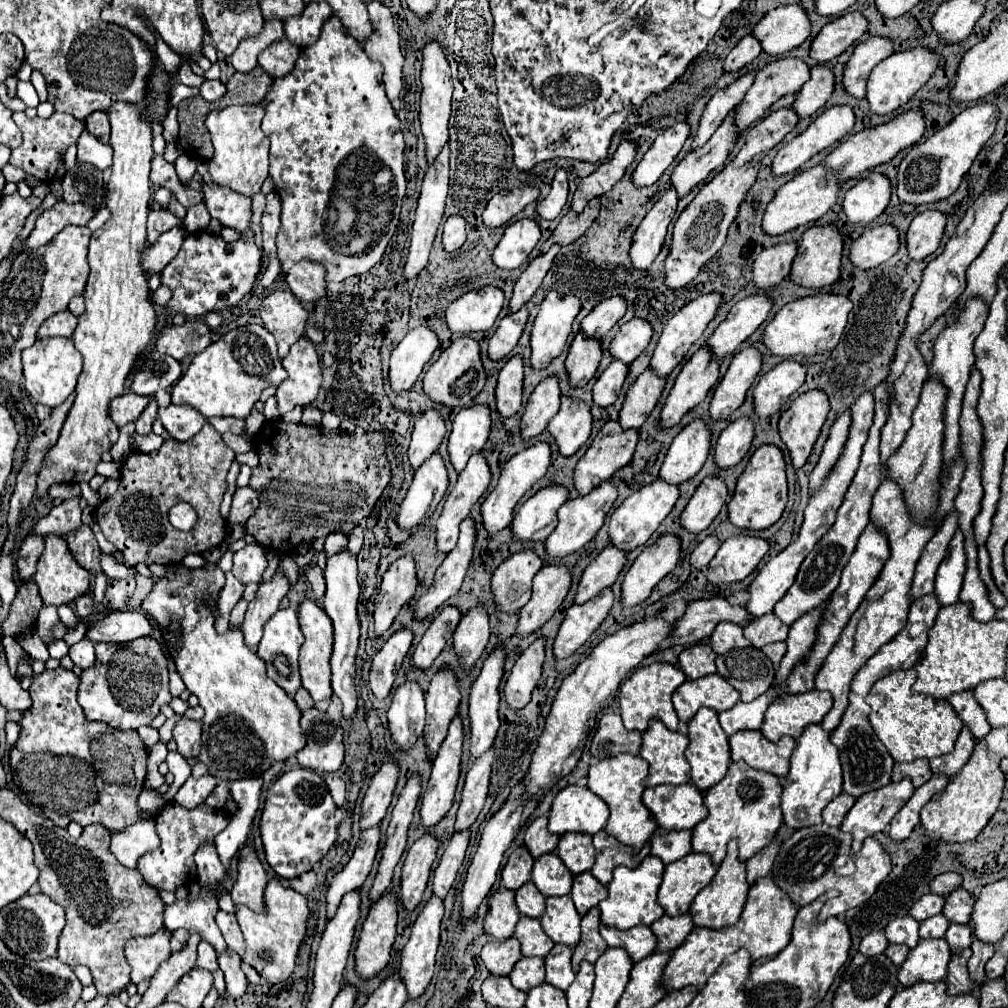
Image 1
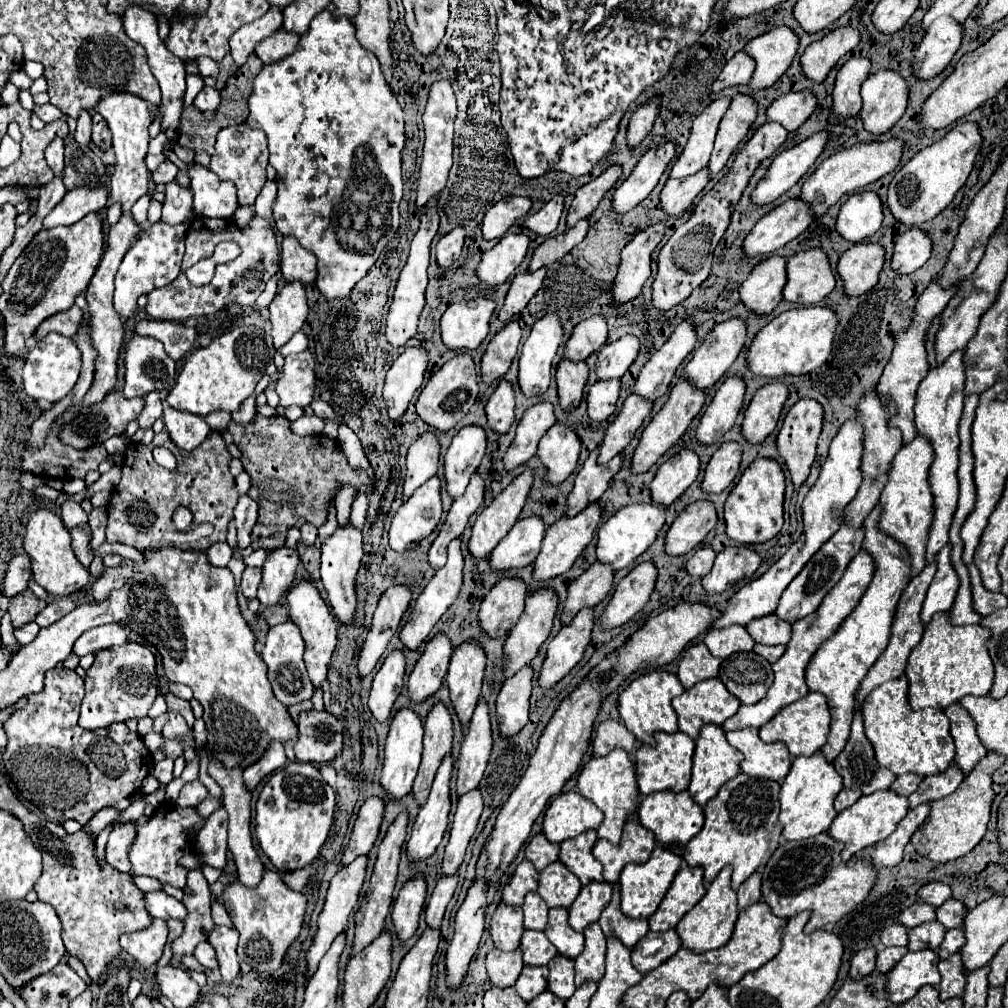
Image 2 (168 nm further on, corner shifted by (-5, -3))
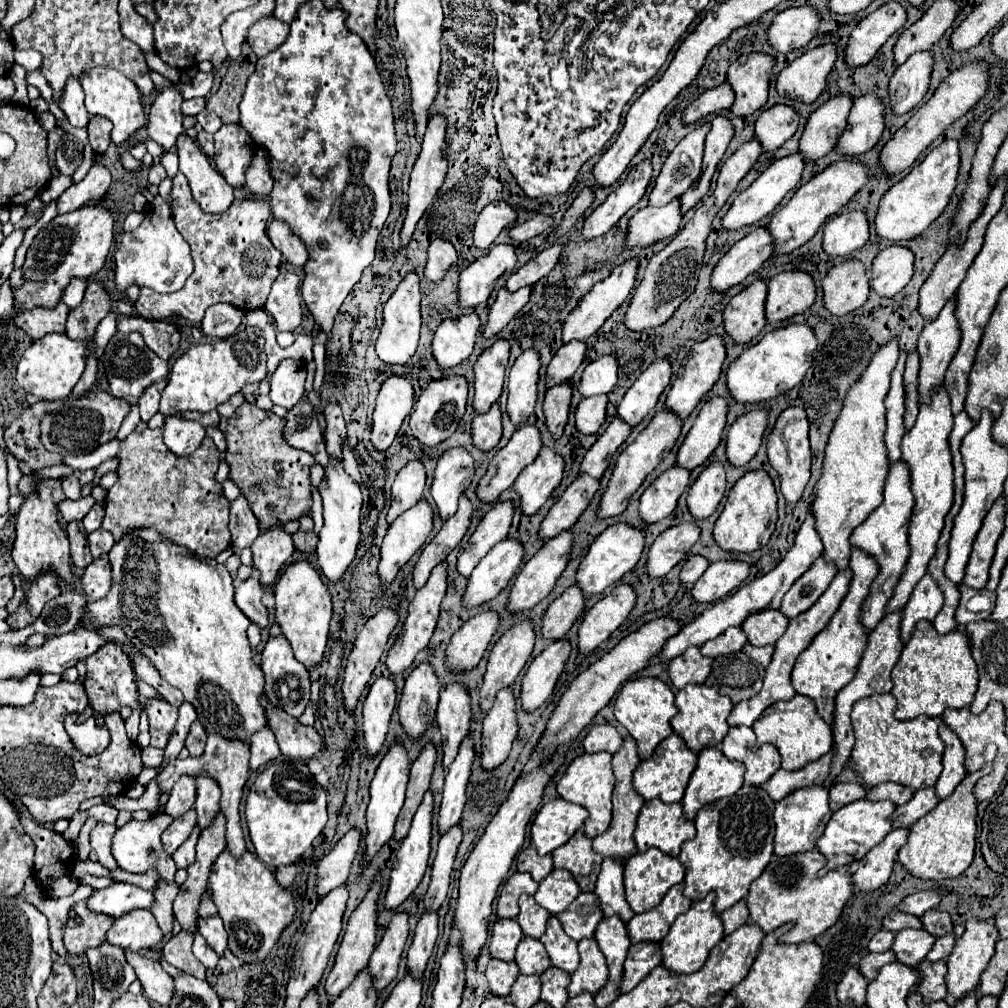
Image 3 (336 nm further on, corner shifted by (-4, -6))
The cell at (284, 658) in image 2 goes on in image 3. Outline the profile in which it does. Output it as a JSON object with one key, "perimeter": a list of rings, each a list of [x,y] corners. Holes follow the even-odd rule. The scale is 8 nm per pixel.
{"perimeter":[[[279,636],[279,638],[269,638],[269,642],[263,648],[261,654],[261,670],[265,674],[265,696],[267,700],[285,710],[289,716],[299,718],[303,714],[303,710],[309,704],[309,672],[307,668],[295,660],[291,644],[287,642],[287,638]]]}

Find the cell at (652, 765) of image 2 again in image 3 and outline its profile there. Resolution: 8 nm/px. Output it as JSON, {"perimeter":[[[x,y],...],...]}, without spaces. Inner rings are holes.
{"perimeter":[[[671,734],[657,746],[657,750],[653,752],[653,756],[649,760],[639,764],[637,772],[633,774],[633,786],[645,800],[659,798],[663,802],[681,802],[685,786],[687,786],[689,776],[695,770],[695,766],[697,766],[697,754],[685,746],[681,736]]]}

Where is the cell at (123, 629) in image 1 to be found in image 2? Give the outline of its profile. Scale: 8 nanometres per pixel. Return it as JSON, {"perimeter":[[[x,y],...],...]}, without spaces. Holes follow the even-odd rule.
{"perimeter":[[[108,623],[108,625],[100,625],[94,627],[86,633],[82,633],[82,637],[74,643],[74,653],[78,657],[88,655],[88,653],[98,653],[102,649],[114,647],[114,645],[126,645],[128,639],[128,631],[124,625],[120,623]]]}

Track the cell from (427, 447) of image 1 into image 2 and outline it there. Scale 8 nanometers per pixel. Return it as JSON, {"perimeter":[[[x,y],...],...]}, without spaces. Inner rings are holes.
{"perimeter":[[[432,431],[422,433],[408,449],[406,455],[406,481],[404,481],[404,499],[408,499],[422,483],[438,471],[440,441]]]}

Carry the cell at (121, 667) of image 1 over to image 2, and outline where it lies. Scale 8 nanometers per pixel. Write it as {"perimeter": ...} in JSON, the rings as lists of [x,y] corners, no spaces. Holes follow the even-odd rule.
{"perimeter":[[[128,643],[96,653],[94,665],[86,671],[86,695],[82,699],[78,725],[95,730],[116,721],[142,719],[148,715],[154,699],[160,695],[156,677],[156,657],[142,643]]]}

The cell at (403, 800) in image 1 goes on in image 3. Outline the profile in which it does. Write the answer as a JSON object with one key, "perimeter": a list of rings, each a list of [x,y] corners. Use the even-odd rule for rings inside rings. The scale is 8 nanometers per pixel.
{"perimeter":[[[377,878],[367,894],[367,898],[357,906],[357,910],[351,914],[349,922],[347,922],[347,930],[345,930],[345,936],[343,936],[343,942],[339,946],[339,952],[337,952],[337,958],[335,958],[335,964],[331,968],[331,972],[327,974],[327,980],[325,980],[325,992],[327,992],[327,998],[329,1002],[333,1002],[335,998],[339,998],[339,994],[355,980],[355,976],[365,970],[367,962],[369,962],[369,956],[373,954],[373,948],[375,948],[375,932],[377,932],[377,926],[375,926],[375,910],[377,910],[377,898],[379,898],[379,890],[381,890],[381,880]]]}

